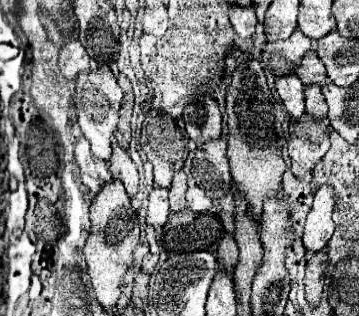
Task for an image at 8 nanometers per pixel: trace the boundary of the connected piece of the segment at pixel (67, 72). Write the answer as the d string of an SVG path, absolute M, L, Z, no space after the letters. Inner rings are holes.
M69 42L59 50L59 70L67 80L77 80L79 72L89 72L89 56L81 42Z

